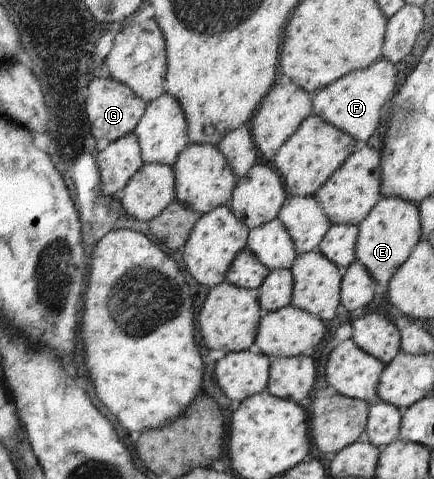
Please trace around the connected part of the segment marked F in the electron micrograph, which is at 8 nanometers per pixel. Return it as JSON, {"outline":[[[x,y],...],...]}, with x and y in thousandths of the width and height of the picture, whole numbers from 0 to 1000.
{"outline":[[[878,121],[853,140],[806,150],[758,180],[714,194],[719,238],[797,276],[836,303],[864,280],[882,225],[915,186],[915,144],[903,129]]]}

